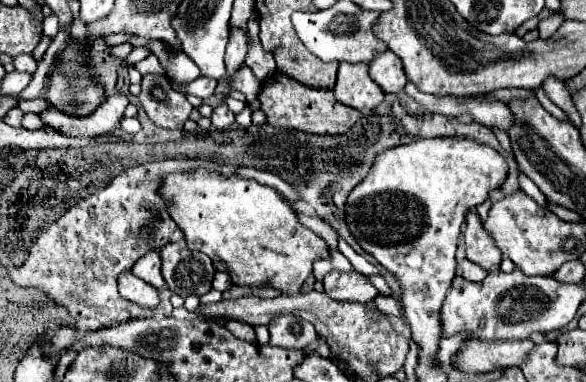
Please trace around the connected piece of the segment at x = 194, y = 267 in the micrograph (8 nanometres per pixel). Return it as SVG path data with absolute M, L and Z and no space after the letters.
M184 239L164 245L160 259L162 277L172 293L180 297L200 297L212 289L212 277L216 273L212 261L200 251L190 251Z

